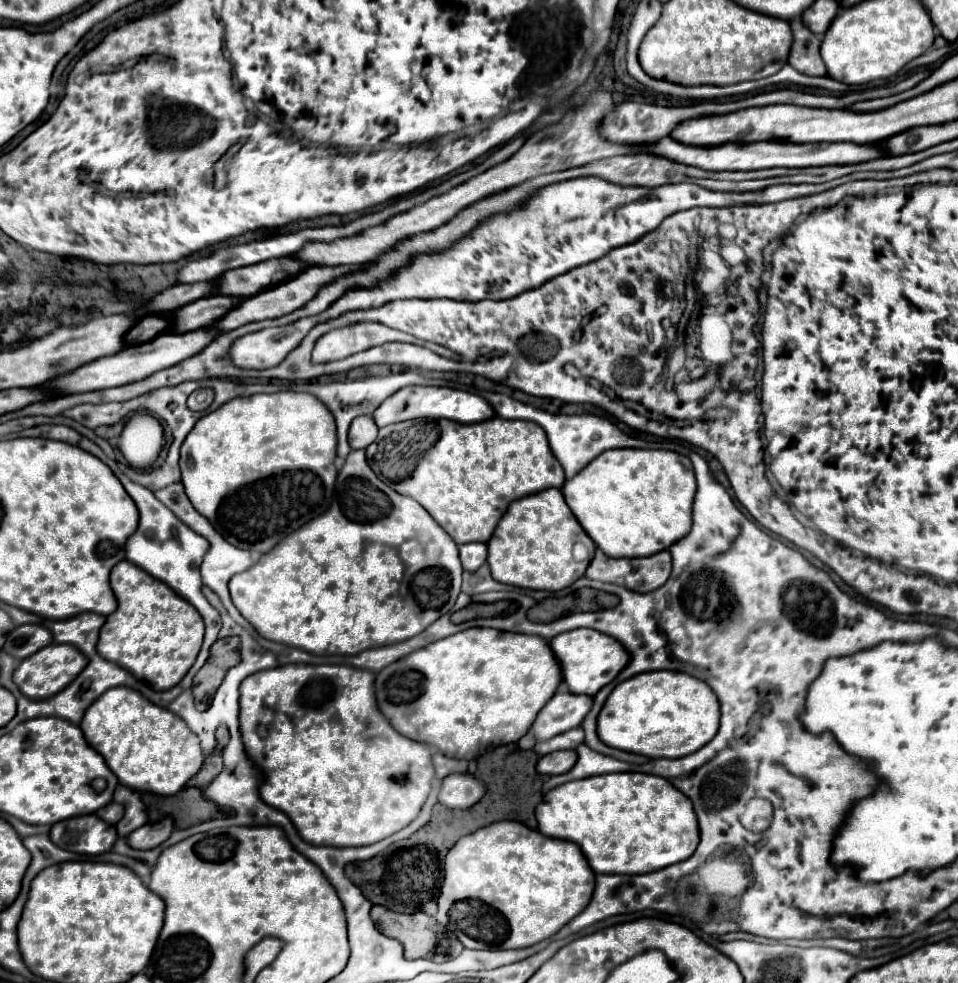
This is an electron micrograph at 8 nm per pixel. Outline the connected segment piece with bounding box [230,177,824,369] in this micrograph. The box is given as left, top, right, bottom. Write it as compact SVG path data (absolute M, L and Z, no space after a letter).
M582 177L582 179L570 179L566 183L556 183L550 187L544 187L538 191L532 199L524 203L522 209L512 213L502 213L486 219L480 223L466 239L454 243L448 251L436 253L436 255L416 255L412 259L412 265L400 269L394 277L382 281L374 289L354 289L348 291L342 299L338 299L330 309L326 309L320 315L300 319L292 325L274 327L274 329L262 329L258 333L250 333L240 337L230 347L232 361L242 369L270 369L282 363L286 355L302 343L306 333L326 319L336 319L338 315L344 315L346 311L354 309L370 309L380 307L384 303L396 301L396 299L454 299L454 301L482 301L482 299L510 299L516 297L528 289L536 289L550 281L556 275L562 275L574 267L586 265L590 261L596 261L604 257L610 249L622 247L628 243L638 241L642 235L654 231L666 217L692 209L692 207L728 207L728 205L758 205L758 203L776 203L778 199L794 199L798 195L814 195L818 191L824 191L824 185L772 185L768 189L756 191L756 193L716 193L708 191L694 183L676 183L676 185L662 185L654 189L646 187L620 187L614 183L608 183L600 177Z

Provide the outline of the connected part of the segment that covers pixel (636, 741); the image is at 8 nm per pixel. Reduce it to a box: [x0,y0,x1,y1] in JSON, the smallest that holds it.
[598,671,718,759]

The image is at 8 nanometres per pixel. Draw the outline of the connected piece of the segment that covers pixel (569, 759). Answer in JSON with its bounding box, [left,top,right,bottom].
[536,751,578,775]

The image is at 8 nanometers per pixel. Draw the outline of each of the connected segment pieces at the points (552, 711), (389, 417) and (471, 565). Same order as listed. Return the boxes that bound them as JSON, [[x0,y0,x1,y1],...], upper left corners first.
[[530,693,592,741],[374,387,494,427],[460,543,488,571]]

